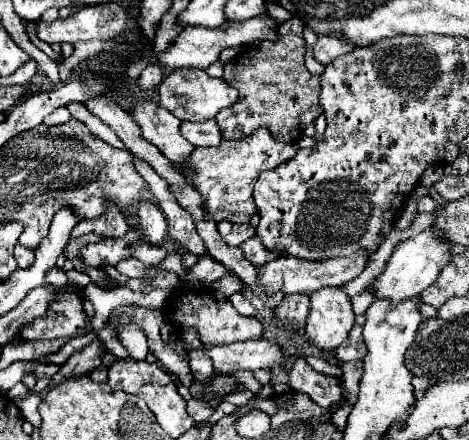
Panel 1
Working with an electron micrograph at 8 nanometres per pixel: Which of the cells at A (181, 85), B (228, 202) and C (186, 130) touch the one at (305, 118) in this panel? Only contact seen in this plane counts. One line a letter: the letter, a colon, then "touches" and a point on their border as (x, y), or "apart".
A: touches (237, 98)
B: touches (255, 130)
C: touches (218, 128)

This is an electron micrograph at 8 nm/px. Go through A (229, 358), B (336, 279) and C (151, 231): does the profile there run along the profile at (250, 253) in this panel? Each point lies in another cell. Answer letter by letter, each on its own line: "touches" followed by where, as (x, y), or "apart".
A: apart
B: touches (267, 262)
C: apart

